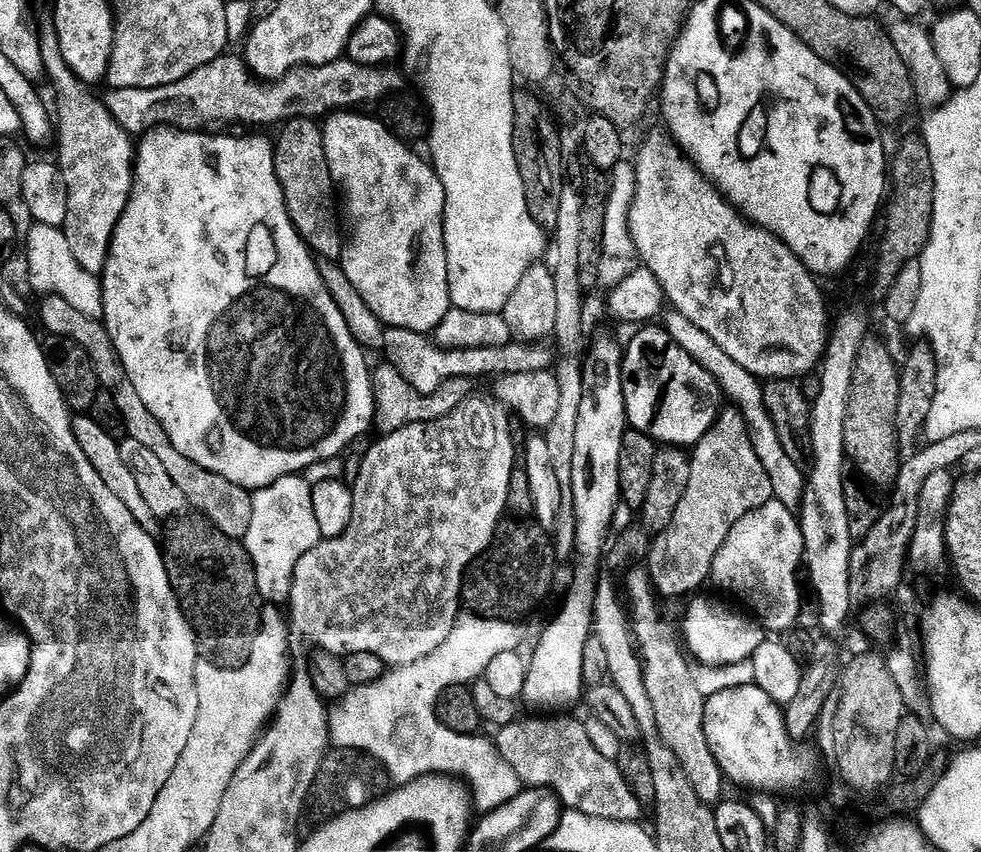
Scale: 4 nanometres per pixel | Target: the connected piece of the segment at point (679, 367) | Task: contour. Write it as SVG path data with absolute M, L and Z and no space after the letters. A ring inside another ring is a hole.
M644 326L623 349L620 361L622 394L628 423L660 446L685 450L697 444L716 422L722 411L720 383L715 380L662 327Z

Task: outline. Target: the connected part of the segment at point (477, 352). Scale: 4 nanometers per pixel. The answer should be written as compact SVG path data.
M388 328L384 334L382 352L385 352L387 363L393 364L403 374L408 382L422 394L436 392L448 380L479 381L479 376L499 378L510 374L526 374L527 372L543 372L551 369L552 356L540 342L509 342L501 346L478 346L477 348L441 348L435 339L429 338L423 332L406 330L405 328Z

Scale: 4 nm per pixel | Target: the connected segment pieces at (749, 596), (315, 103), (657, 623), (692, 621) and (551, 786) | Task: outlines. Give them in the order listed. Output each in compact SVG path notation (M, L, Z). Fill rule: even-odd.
M775 498L766 501L752 512L747 512L726 534L724 544L718 550L712 562L711 583L716 583L724 592L733 592L740 600L745 600L752 607L751 615L769 633L780 634L787 628L796 624L800 616L800 584L796 581L796 575L801 575L802 561L804 559L804 539L800 530L800 521L797 513L787 508L781 500Z
M225 54L170 86L114 88L102 101L109 114L130 134L143 134L161 126L204 130L209 127L207 124L230 124L234 120L280 126L297 118L324 118L337 110L352 110L375 100L387 101L391 92L404 88L405 73L392 67L396 66L359 64L341 58L325 64L305 64L303 68L290 69L279 80L261 82L253 77L241 57L239 60Z
M643 567L635 568L627 573L629 574L627 599L630 601L630 628L638 645L639 657L642 659L646 694L650 694L650 702L654 702L654 718L658 722L658 734L662 742L666 742L674 758L678 758L678 766L682 766L682 774L686 774L687 781L694 788L694 794L698 794L703 804L715 806L725 795L723 784L726 784L726 777L710 750L710 742L706 742L704 729L706 698L695 686L693 669L690 670L688 666L689 659L682 650L680 653L671 639L671 634L668 633L667 626L660 621L660 612L656 606L657 597L654 595L647 571Z
M699 596L692 598L684 616L684 638L689 655L705 667L727 666L751 659L763 642L763 627L747 613L744 615L716 598Z
M544 714L539 718L532 718L536 720L517 718L514 723L507 724L495 733L496 749L527 787L547 788L559 798L565 809L594 818L606 818L627 824L639 821L640 811L642 811L640 799L634 794L634 790L630 790L626 778L622 778L616 761L598 754L593 743L590 742L589 735L586 734L583 723L580 720L571 720L570 717L571 715L568 714Z

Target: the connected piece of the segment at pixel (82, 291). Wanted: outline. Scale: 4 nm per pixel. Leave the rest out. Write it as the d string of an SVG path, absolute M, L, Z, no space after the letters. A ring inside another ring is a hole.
M63 228L36 231L40 232L32 232L28 236L29 282L40 291L40 294L66 298L66 302L70 302L70 306L75 306L79 312L86 314L86 318L94 318L95 320L103 321L104 289L101 281L97 279L97 277L90 275L86 270L82 270L82 266L78 266L78 260L74 258L74 253L70 251L70 242L66 242L66 234Z

